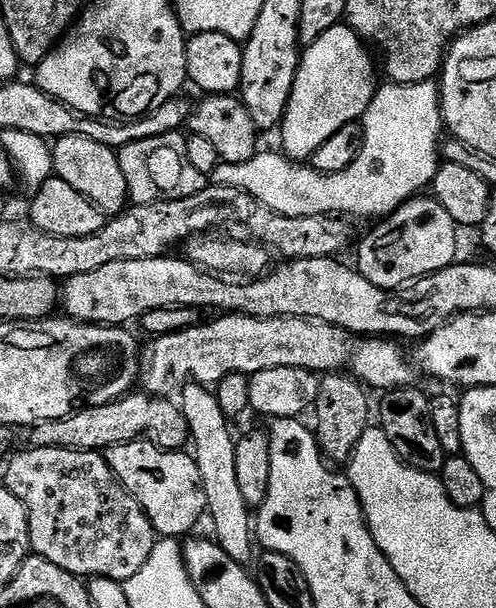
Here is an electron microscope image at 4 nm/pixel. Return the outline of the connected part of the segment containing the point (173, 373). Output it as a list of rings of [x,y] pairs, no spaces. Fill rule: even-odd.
[[[222,313],[214,318],[217,319],[206,326],[198,324],[177,334],[162,334],[152,339],[153,347],[144,351],[143,369],[139,375],[144,393],[150,396],[169,396],[173,389],[176,391],[182,384],[216,384],[232,374],[252,376],[267,368],[303,368],[321,376],[330,372],[348,371],[357,382],[369,388],[374,386],[380,392],[400,390],[412,383],[409,381],[413,378],[414,367],[411,362],[409,367],[404,352],[397,347],[400,345],[393,340],[382,340],[377,336],[351,336],[349,331],[338,326],[286,314],[279,318],[252,318],[246,314]]]

